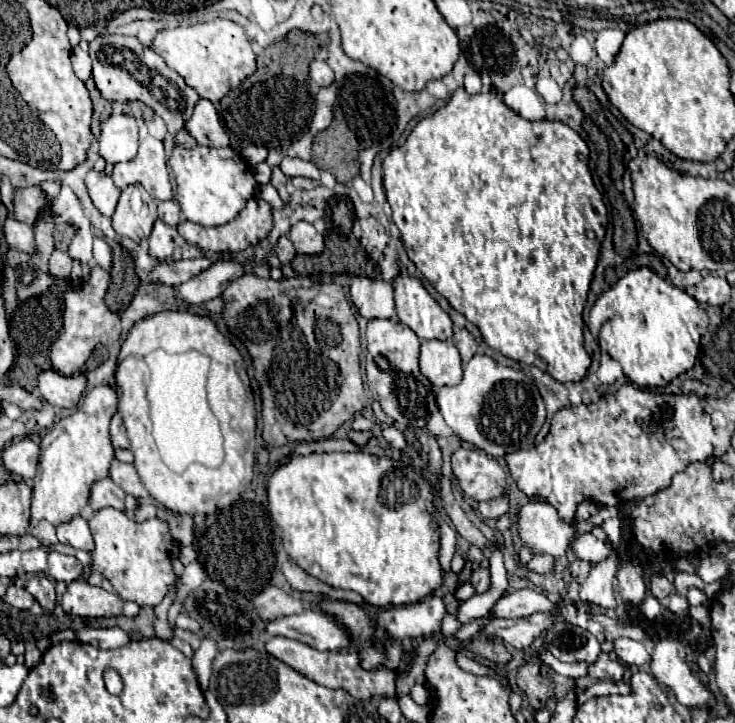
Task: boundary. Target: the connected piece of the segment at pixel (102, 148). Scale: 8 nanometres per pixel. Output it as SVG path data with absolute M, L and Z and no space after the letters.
M113 114L107 122L101 124L99 136L99 154L111 162L127 162L137 156L139 136L137 122L127 114Z

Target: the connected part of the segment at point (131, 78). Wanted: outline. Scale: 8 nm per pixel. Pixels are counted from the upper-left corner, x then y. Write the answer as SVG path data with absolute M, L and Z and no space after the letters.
M97 36L89 44L89 56L93 60L93 80L101 96L109 102L129 102L129 100L141 100L149 108L159 114L167 130L175 136L183 128L183 120L191 116L191 108L197 104L199 96L193 88L189 88L183 78L171 70L161 56L157 56L153 50L143 48L139 40L133 36Z

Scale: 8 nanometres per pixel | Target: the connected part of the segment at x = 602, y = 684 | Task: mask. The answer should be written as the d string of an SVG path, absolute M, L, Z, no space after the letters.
M599 680L594 685L586 688L586 690L578 695L577 703L581 705L579 698L593 698L597 696L606 696L612 694L627 695L632 692L631 686L628 682L622 681L620 683L612 683L607 680Z

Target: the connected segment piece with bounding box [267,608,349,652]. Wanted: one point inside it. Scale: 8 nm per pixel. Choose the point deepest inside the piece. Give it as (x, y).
(312, 627)

